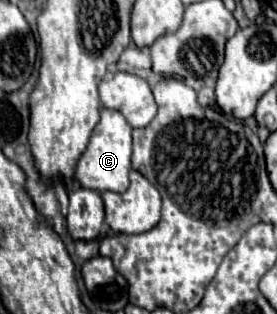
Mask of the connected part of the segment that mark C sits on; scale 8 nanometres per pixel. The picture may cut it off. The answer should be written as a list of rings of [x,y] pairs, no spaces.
[[[101,109],[101,121],[93,129],[89,145],[81,159],[77,161],[75,179],[81,187],[103,191],[125,193],[129,187],[129,171],[131,171],[131,127],[127,125],[125,117],[113,109]]]

